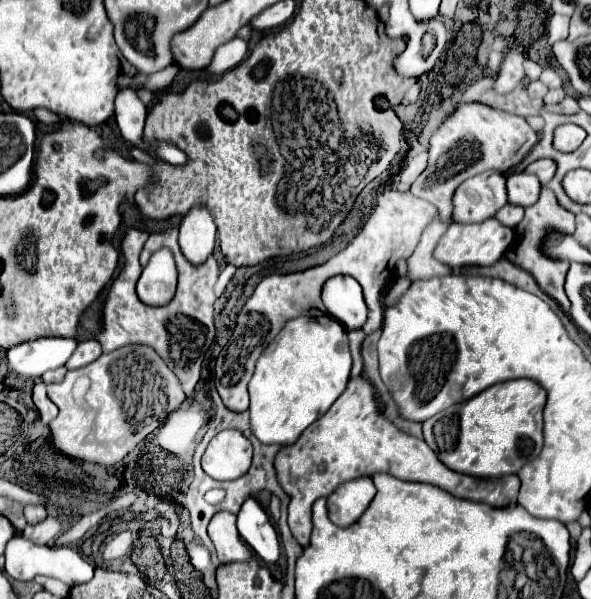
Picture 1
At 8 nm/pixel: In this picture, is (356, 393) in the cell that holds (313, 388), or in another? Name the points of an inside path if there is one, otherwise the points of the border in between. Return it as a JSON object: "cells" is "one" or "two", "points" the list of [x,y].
{"cells":"two","points":[[280,447],[296,442],[299,436],[317,418],[326,414],[335,403],[335,400],[346,390],[350,377]]}

